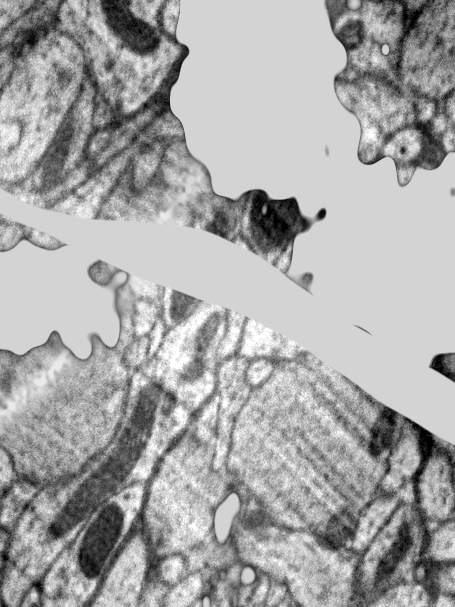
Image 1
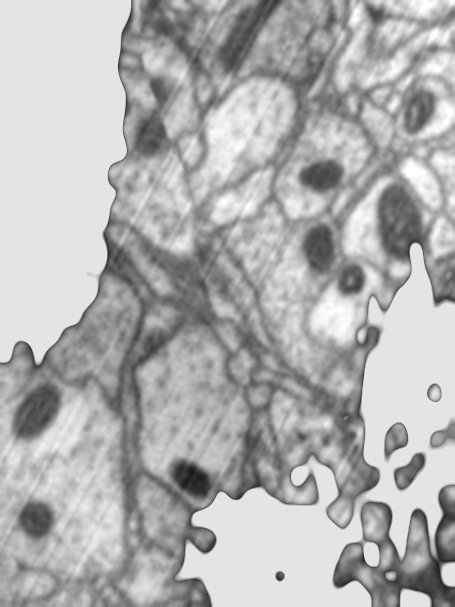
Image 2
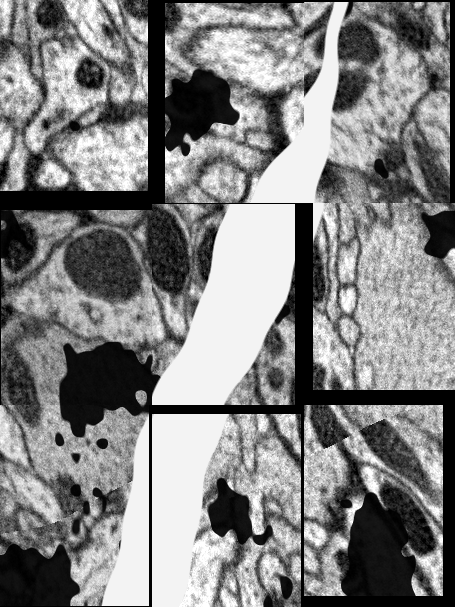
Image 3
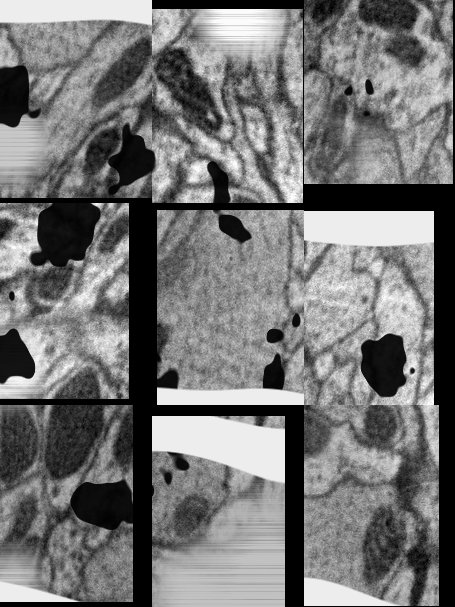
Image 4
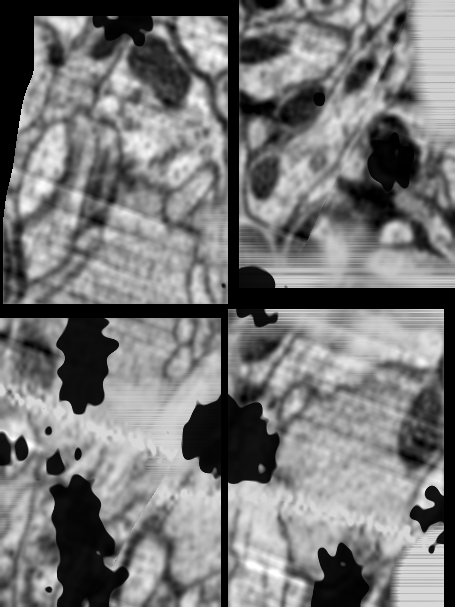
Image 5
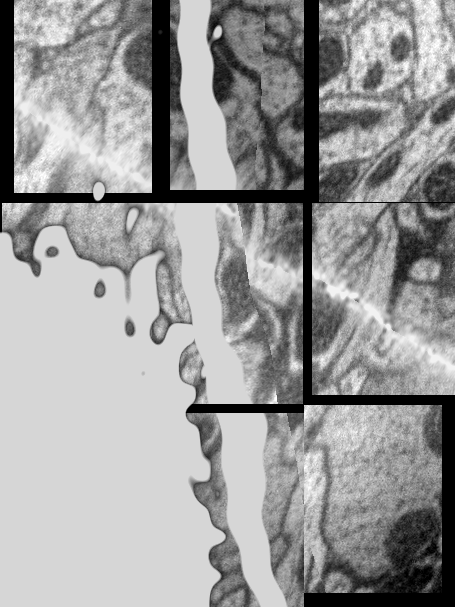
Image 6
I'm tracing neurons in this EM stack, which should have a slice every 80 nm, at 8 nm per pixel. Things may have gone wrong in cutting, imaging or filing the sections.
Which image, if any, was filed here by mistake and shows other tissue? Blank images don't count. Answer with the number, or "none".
2

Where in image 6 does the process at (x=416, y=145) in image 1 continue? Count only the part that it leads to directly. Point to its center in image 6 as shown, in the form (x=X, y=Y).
(x=425, y=269)

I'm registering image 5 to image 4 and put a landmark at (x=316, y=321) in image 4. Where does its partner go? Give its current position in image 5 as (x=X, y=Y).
(x=178, y=559)

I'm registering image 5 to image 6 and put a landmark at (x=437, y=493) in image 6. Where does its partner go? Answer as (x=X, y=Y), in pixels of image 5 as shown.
(x=412, y=499)

